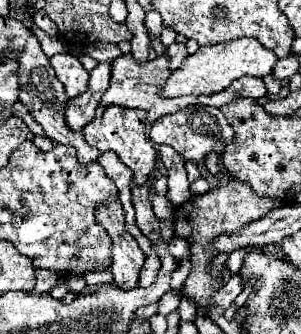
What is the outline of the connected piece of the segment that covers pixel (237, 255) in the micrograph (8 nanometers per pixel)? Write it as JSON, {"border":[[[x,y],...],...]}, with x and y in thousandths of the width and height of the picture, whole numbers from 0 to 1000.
{"border":[[[807,737],[807,743],[781,749],[781,754],[754,772],[748,802],[754,802],[754,814],[761,814],[767,826],[794,814],[794,802],[801,802],[801,790],[807,790],[807,772],[814,772],[814,749],[834,749],[834,743],[841,743],[841,737]]]}

